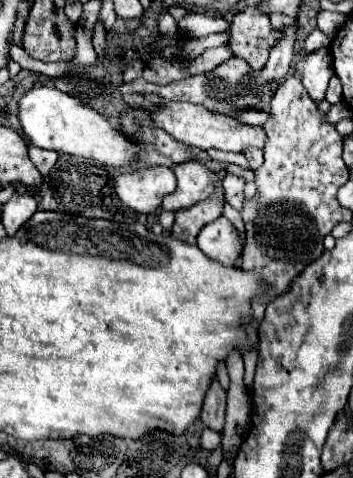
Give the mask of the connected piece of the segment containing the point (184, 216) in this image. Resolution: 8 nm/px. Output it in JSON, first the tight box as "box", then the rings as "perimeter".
{"box":[171,187,223,245],"perimeter":[[[217,187],[215,195],[207,201],[199,201],[197,205],[189,209],[181,209],[175,213],[175,225],[171,229],[173,237],[179,241],[185,241],[189,245],[195,245],[195,237],[199,231],[213,219],[217,219],[223,211],[223,189]]]}

